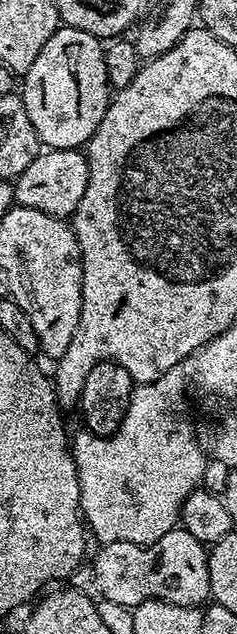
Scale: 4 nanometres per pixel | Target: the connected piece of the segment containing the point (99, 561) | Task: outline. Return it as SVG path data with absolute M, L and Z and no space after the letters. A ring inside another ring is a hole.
M183 529L169 531L148 547L140 547L131 541L115 541L104 544L100 550L93 559L93 583L97 586L96 594L108 603L132 609L139 606L144 599L161 599L180 607L197 607L200 599L210 598L209 552L206 544L195 541L195 537L191 537L191 533Z

